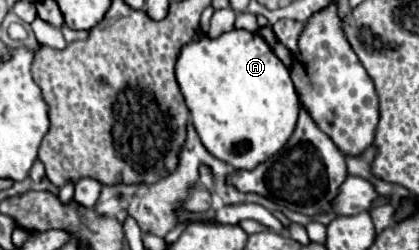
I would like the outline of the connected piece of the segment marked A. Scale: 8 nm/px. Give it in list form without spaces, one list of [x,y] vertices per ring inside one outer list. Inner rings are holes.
[[[231,30],[217,38],[203,34],[199,40],[193,40],[181,48],[175,68],[177,84],[185,96],[185,104],[191,114],[191,122],[203,142],[203,146],[221,162],[237,170],[253,170],[257,164],[263,164],[269,156],[277,154],[289,140],[295,130],[299,100],[293,88],[289,70],[275,56],[271,46],[257,32]]]

